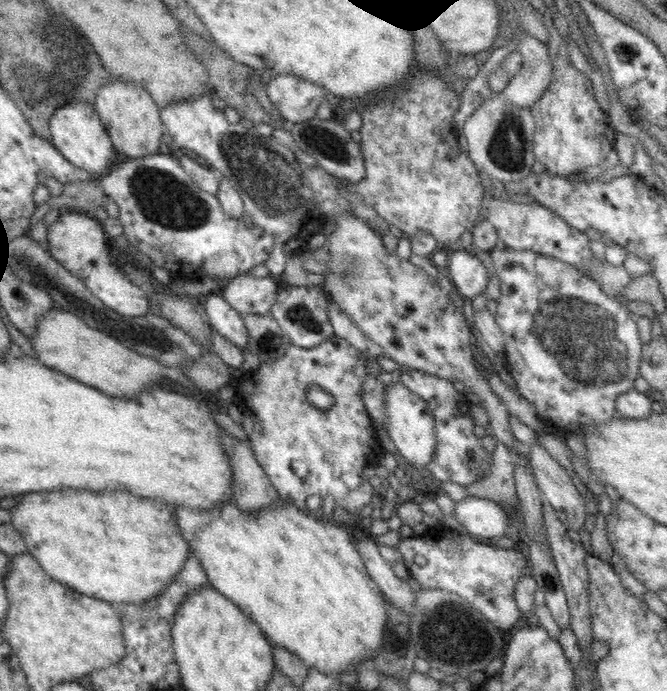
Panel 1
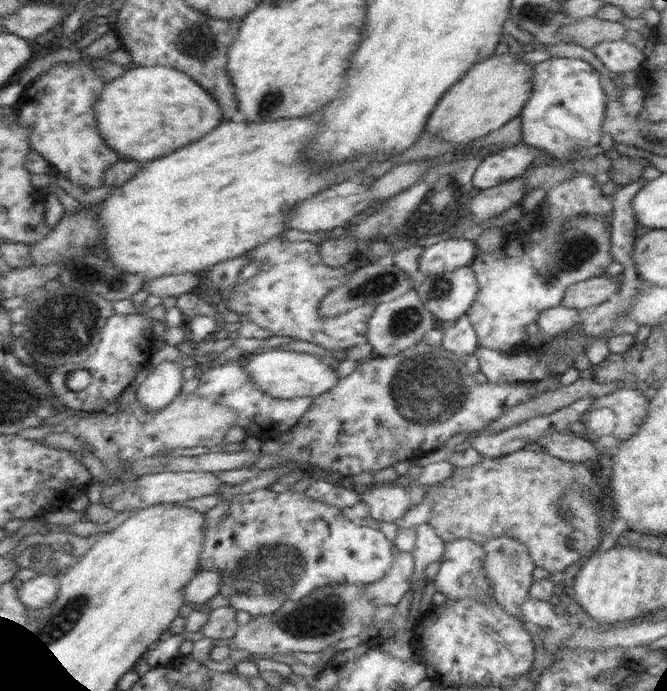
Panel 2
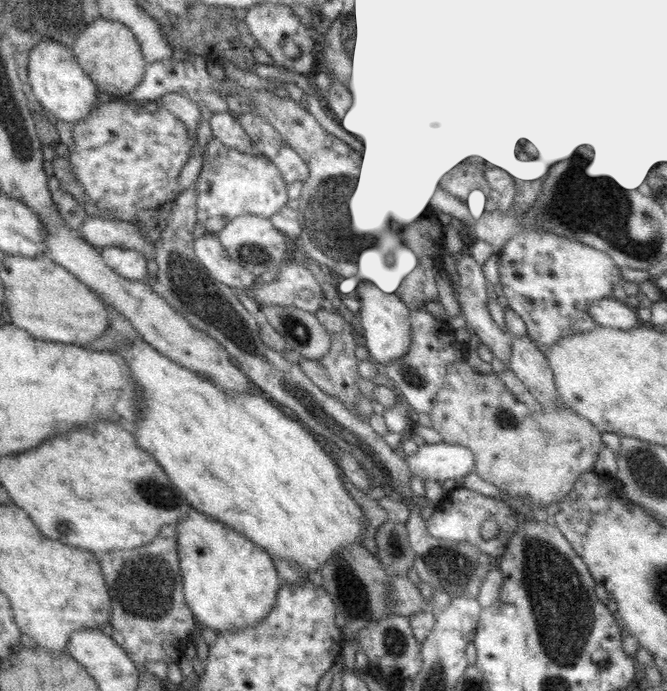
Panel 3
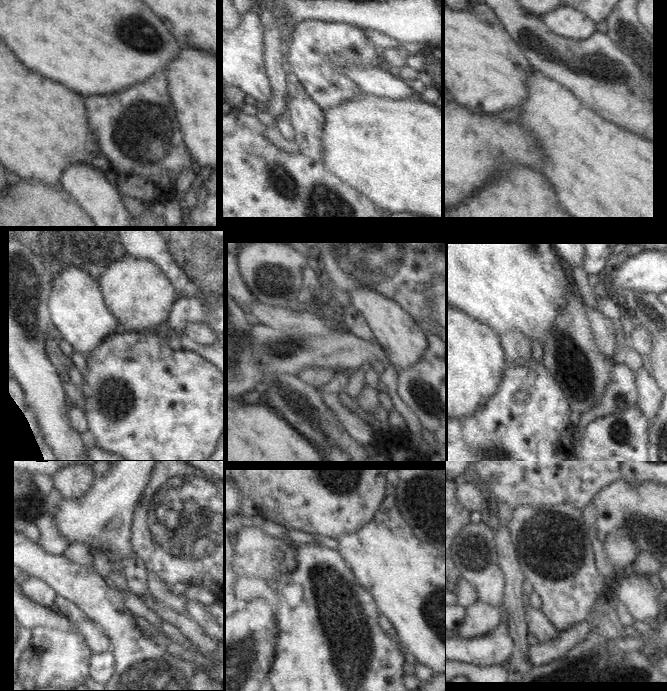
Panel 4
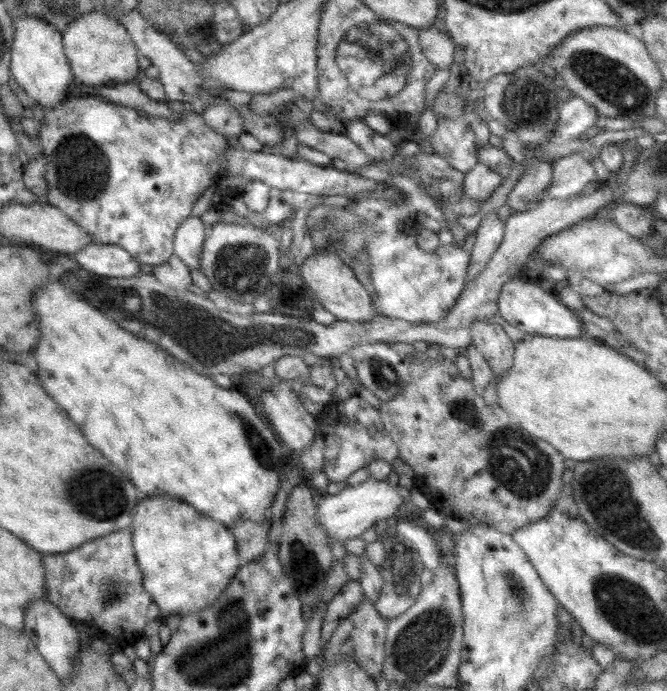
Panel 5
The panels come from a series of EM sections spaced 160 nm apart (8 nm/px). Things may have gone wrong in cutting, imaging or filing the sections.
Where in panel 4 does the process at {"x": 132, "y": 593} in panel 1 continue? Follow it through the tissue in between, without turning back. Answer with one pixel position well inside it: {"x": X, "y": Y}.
{"x": 76, "y": 23}

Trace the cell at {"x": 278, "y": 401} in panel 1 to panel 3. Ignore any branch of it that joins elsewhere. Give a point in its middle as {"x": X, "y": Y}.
{"x": 336, "y": 374}

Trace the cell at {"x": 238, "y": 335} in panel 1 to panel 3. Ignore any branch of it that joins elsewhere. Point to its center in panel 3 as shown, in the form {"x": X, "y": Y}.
{"x": 228, "y": 272}

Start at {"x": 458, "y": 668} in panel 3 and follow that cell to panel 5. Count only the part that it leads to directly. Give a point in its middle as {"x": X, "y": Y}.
{"x": 423, "y": 647}

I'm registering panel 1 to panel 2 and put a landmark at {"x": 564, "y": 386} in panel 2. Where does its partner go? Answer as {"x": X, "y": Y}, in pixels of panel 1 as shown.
{"x": 291, "y": 148}

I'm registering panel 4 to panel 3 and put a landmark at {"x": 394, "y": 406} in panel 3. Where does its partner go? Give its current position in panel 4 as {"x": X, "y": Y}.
{"x": 410, "y": 438}

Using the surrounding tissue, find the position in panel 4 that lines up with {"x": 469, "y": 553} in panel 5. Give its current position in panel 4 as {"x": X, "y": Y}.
{"x": 286, "y": 557}

